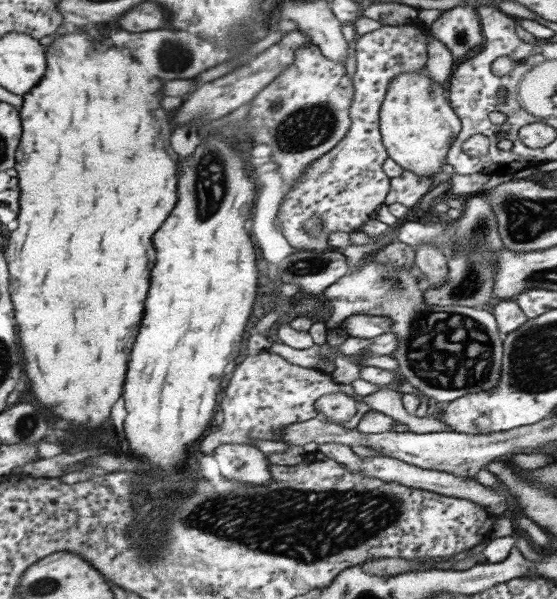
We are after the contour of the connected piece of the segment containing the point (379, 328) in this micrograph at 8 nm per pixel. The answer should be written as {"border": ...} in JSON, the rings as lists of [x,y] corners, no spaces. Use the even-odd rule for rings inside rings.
{"border":[[[353,314],[343,319],[338,328],[348,337],[372,339],[391,331],[391,321],[379,315]]]}

